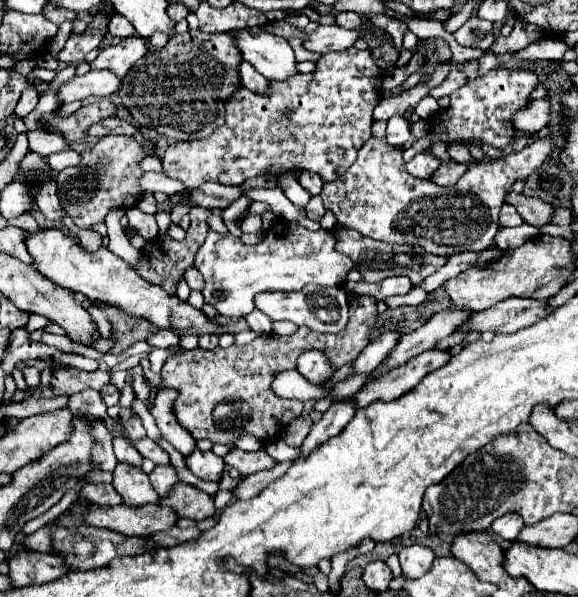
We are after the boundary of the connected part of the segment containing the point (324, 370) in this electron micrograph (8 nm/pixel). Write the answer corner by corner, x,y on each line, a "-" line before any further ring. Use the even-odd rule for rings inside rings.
320,351
302,353
298,359
298,371
314,385
324,383
332,375
330,365
326,363
326,357

